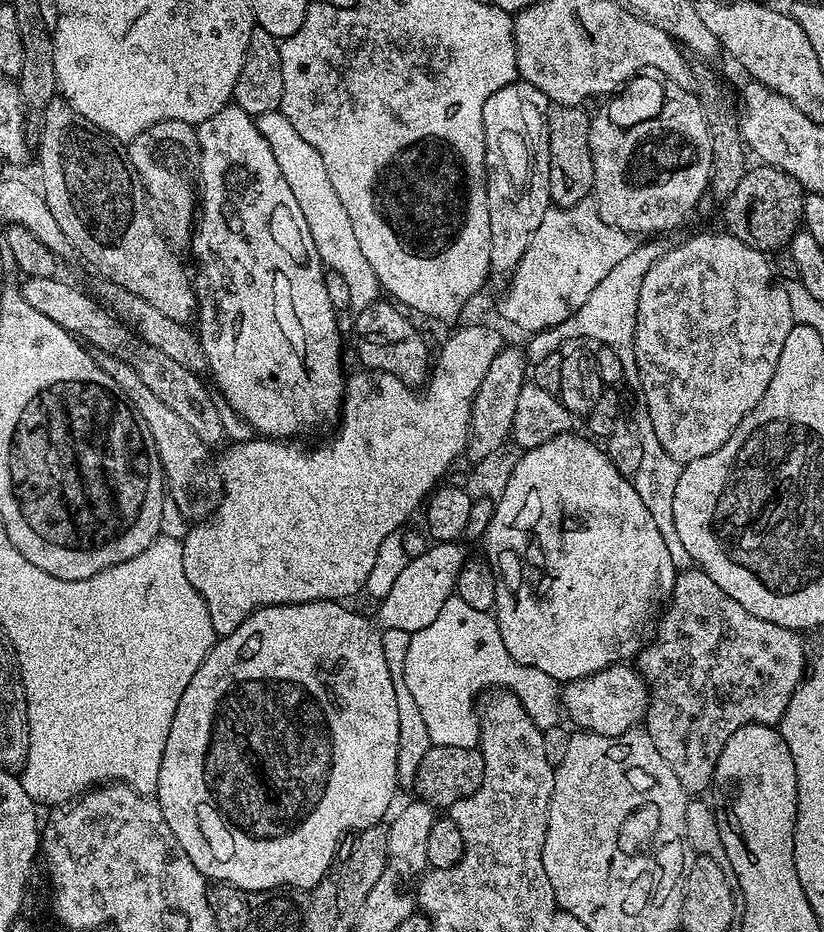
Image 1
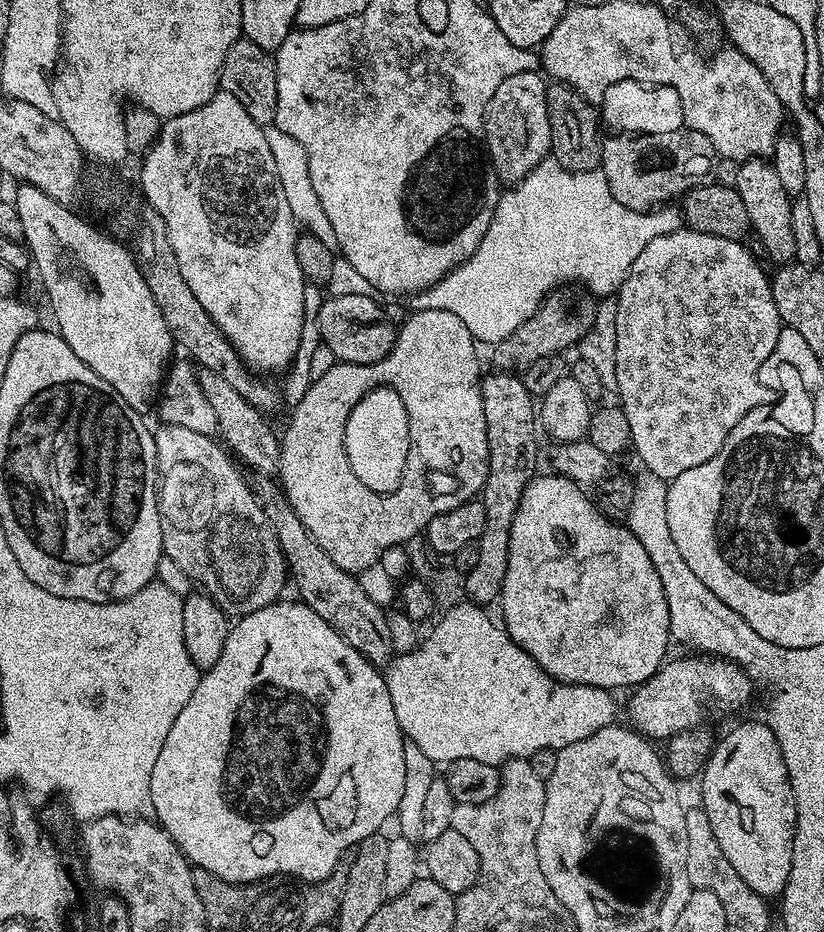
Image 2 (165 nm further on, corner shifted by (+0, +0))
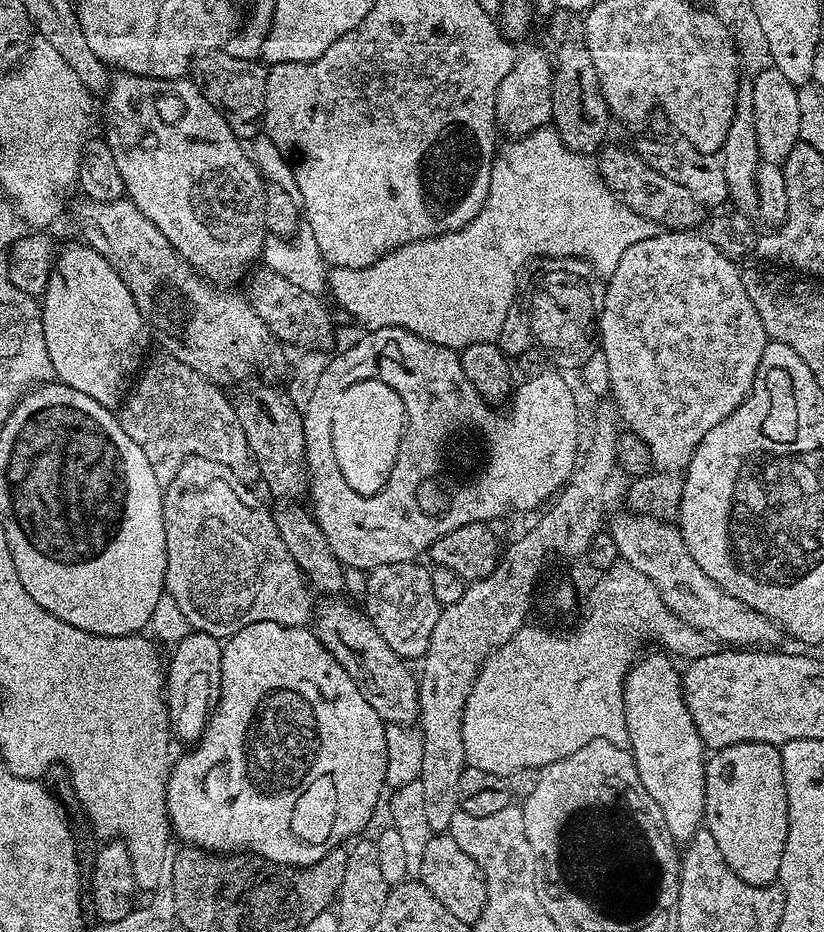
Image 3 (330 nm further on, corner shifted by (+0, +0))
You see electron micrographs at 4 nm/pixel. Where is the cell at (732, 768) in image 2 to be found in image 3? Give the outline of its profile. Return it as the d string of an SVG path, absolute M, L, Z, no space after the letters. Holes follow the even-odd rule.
M746 742L715 749L704 765L704 823L703 827L714 834L722 858L742 882L763 888L775 885L780 879L782 850L786 850L788 833L788 799L786 782L782 774L780 748L774 744Z

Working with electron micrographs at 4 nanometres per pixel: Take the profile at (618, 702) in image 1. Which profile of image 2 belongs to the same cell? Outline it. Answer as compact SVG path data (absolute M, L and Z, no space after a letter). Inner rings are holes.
M684 654L677 660L665 659L659 670L649 680L637 684L631 689L628 700L628 720L635 731L649 741L667 742L680 732L686 732L689 728L699 728L705 722L704 716L728 716L731 712L740 712L752 700L754 685L752 679L744 673L739 664L733 664L719 656L711 654Z

